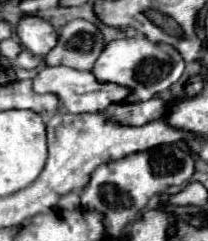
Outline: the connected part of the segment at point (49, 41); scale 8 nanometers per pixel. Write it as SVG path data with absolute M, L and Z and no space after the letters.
M22 16L16 24L16 34L20 44L36 56L46 56L56 46L58 38L54 26L40 16Z

